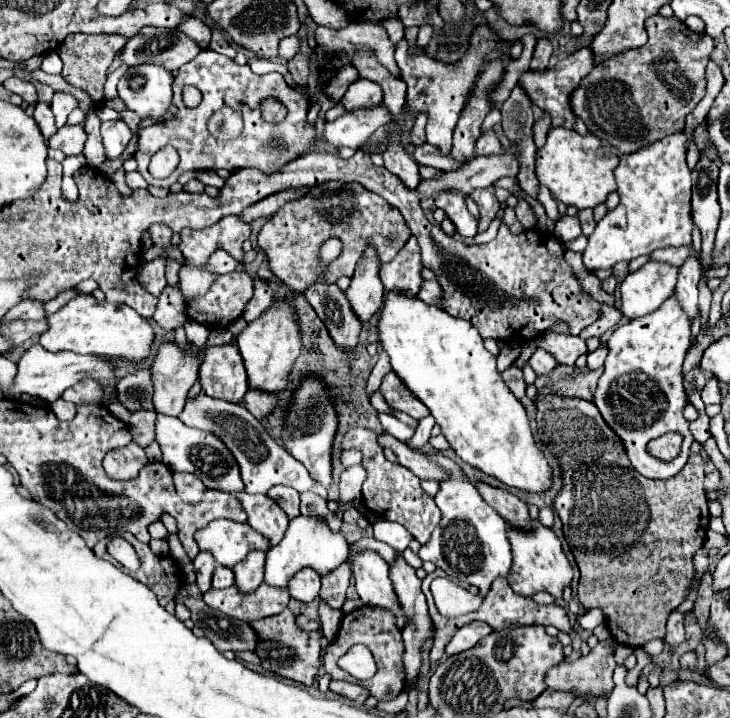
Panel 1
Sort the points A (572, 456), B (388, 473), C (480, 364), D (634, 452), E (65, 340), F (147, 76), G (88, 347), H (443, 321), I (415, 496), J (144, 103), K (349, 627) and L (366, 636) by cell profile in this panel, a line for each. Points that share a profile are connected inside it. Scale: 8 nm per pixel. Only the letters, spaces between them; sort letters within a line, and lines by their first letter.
A
B I
C H
D
E G
F J
K L

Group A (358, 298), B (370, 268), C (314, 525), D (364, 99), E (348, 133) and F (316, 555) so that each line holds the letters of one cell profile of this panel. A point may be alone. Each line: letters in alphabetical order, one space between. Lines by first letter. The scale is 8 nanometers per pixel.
A B
C F
D
E

